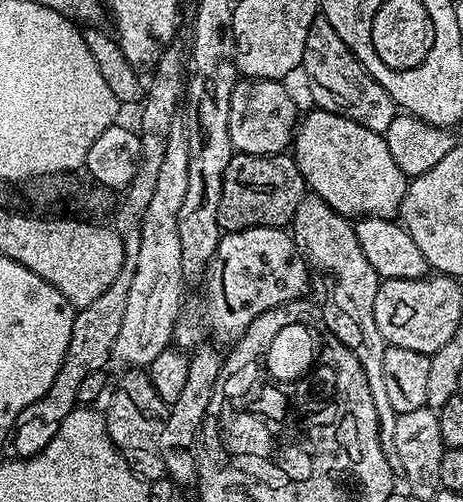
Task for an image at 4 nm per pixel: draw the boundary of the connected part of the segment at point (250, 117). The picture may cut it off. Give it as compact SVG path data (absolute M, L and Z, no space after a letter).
M237 80L230 95L230 139L236 153L249 153L267 157L273 153L284 153L293 144L298 128L296 101L288 94L283 80L257 81Z

